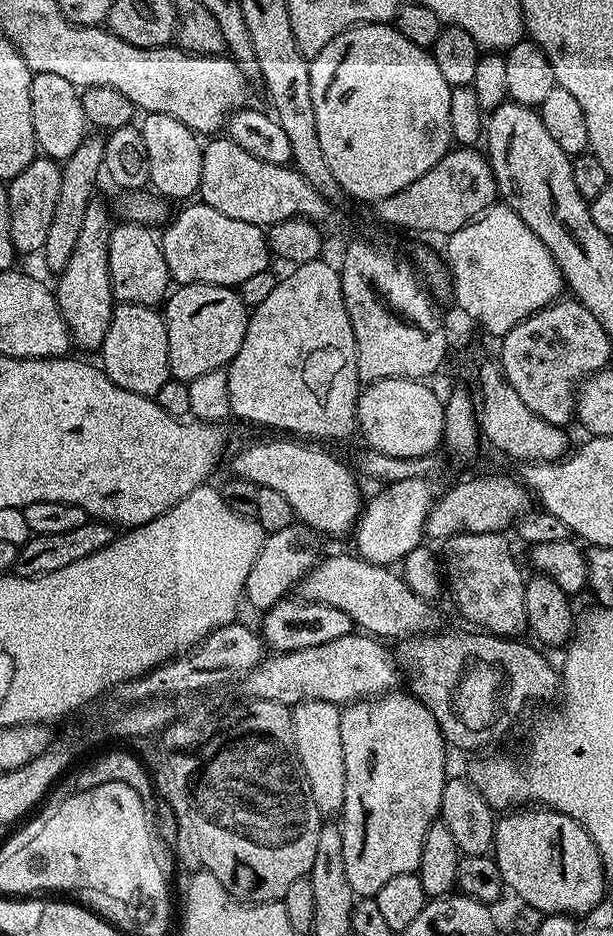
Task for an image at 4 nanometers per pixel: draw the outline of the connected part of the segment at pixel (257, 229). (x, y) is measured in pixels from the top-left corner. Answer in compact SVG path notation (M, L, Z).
M192 202L181 208L184 209L172 221L167 221L164 236L162 232L159 237L168 275L177 285L213 284L236 288L253 274L269 271L268 238L261 225L226 218L226 214L203 202Z

